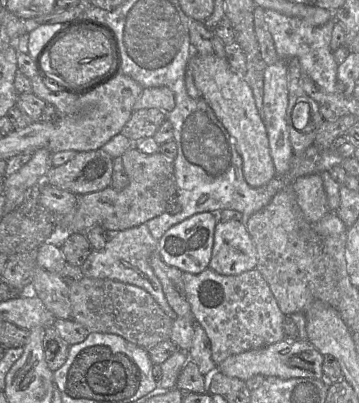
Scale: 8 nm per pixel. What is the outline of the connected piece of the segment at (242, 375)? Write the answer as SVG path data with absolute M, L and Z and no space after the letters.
M286 339L267 345L262 348L246 351L224 360L218 370L229 377L241 379L243 381L255 375L264 377L278 377L282 379L290 378L314 378L323 379L322 370L323 356L308 340L296 339L287 341Z

